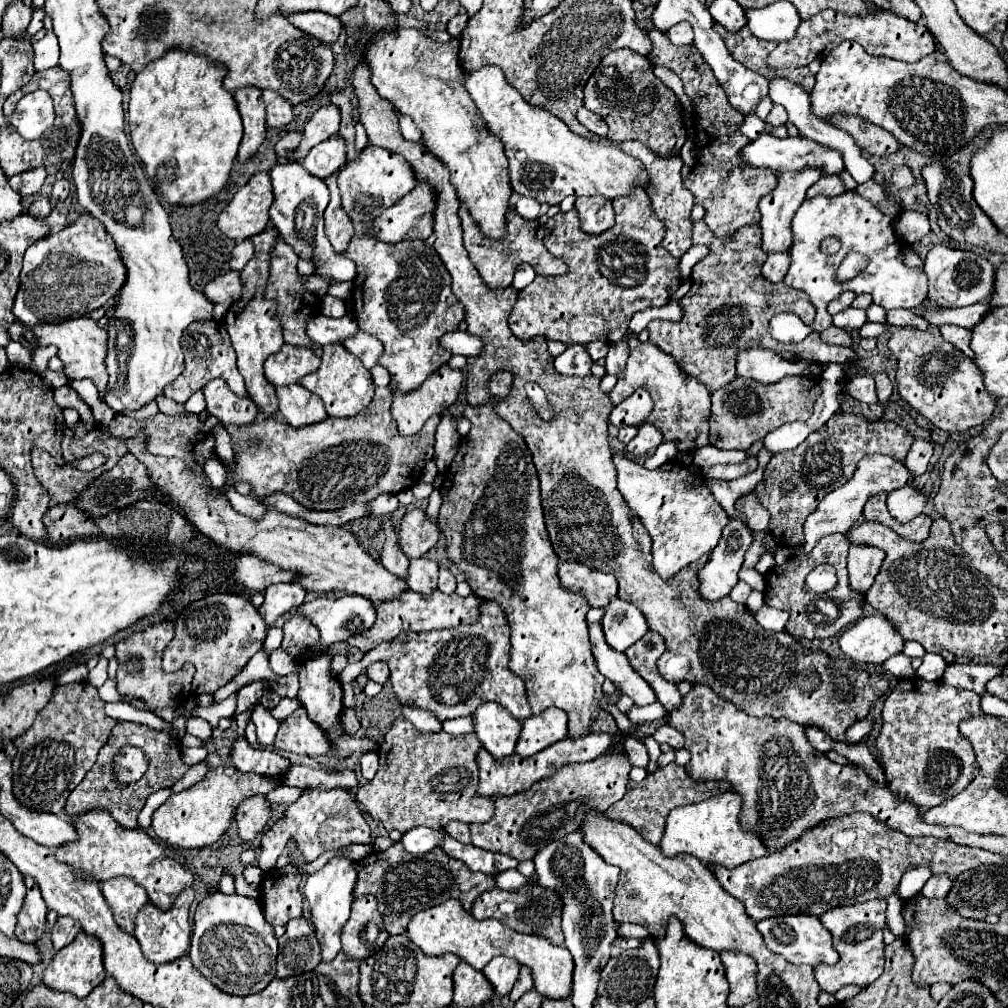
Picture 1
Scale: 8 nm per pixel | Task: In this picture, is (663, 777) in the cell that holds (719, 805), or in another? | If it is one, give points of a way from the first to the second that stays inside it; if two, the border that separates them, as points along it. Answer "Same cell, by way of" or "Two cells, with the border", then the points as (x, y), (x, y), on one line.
Two cells, with the border (659, 845), (664, 835), (666, 818), (674, 808), (708, 800), (712, 796), (723, 794), (731, 789)

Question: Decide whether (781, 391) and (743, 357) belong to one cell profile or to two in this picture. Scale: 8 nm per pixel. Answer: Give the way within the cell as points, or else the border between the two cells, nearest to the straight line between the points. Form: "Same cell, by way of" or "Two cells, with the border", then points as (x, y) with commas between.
Two cells, with the border (737, 376), (756, 380), (756, 382), (765, 385), (775, 384), (789, 375), (813, 376)

